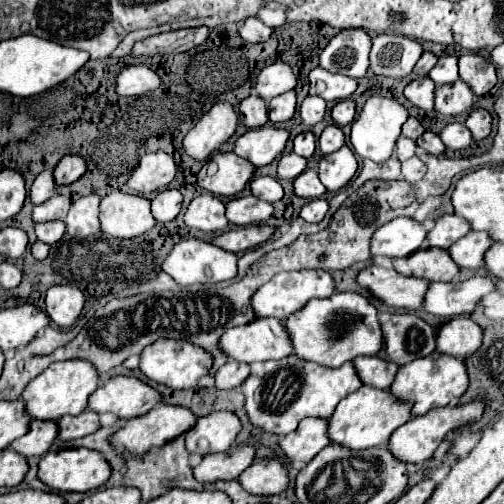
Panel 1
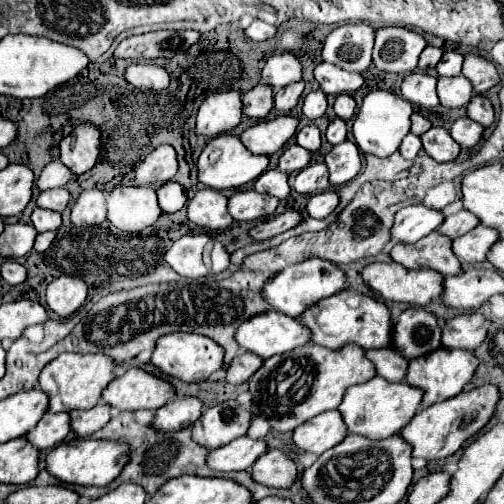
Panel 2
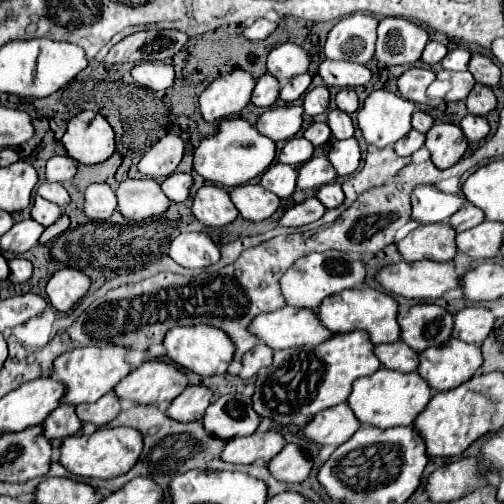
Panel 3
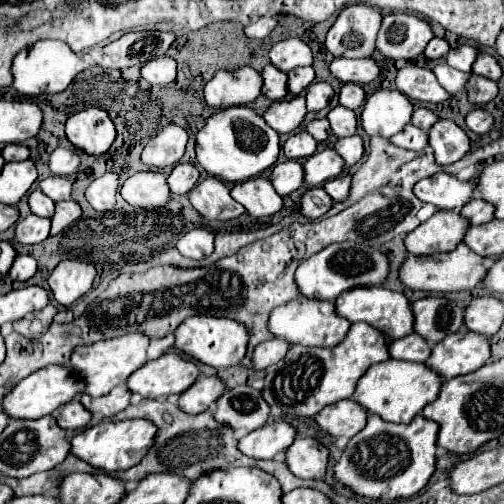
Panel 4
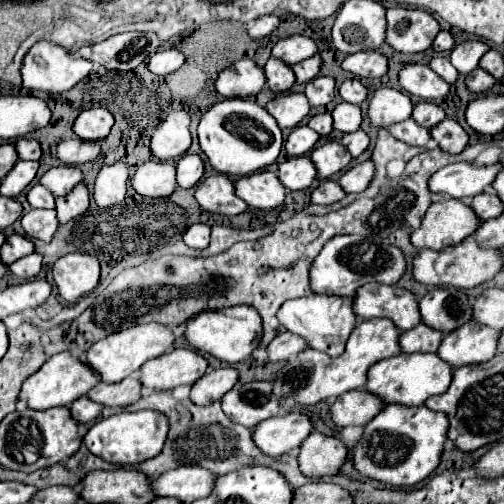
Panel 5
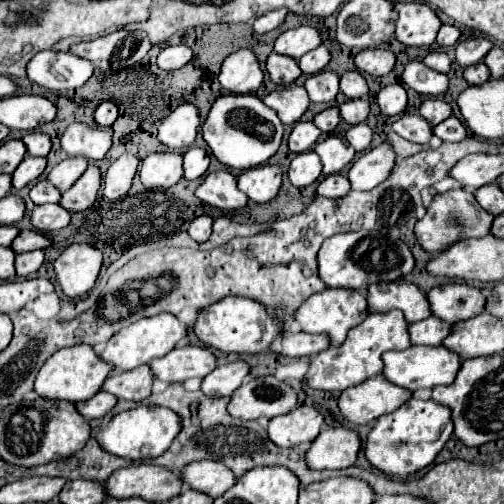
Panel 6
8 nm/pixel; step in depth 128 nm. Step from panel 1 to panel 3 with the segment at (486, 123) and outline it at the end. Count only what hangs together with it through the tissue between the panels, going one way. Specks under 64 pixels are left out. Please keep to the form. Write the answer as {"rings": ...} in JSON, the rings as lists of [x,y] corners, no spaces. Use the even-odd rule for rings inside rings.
{"rings":[[[476,84],[466,98],[466,106],[468,106],[470,114],[486,116],[488,112],[492,112],[496,108],[496,96],[488,86]]]}

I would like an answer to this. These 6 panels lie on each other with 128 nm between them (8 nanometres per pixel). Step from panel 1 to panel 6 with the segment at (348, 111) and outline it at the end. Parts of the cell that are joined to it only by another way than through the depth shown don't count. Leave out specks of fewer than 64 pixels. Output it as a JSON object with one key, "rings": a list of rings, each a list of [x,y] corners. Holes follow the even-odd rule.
{"rings":[[[346,72],[340,78],[340,90],[346,98],[356,100],[356,98],[364,98],[368,94],[368,84],[358,72]]]}

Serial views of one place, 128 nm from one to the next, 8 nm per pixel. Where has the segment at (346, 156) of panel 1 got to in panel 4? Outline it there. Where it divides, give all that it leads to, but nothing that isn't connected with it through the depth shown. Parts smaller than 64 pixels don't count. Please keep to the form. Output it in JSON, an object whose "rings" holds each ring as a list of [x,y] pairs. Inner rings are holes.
{"rings":[[[354,134],[354,136],[348,136],[348,138],[340,138],[336,142],[334,150],[342,156],[346,168],[350,168],[350,166],[354,166],[362,158],[364,142],[362,142],[362,138],[358,134]]]}

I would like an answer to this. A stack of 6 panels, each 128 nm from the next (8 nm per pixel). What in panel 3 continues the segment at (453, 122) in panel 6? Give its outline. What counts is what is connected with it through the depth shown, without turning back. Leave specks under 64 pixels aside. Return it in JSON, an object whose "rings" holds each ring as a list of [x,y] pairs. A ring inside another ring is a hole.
{"rings":[[[434,124],[426,134],[426,148],[432,154],[432,162],[438,168],[450,168],[466,152],[468,140],[462,136],[456,124]]]}

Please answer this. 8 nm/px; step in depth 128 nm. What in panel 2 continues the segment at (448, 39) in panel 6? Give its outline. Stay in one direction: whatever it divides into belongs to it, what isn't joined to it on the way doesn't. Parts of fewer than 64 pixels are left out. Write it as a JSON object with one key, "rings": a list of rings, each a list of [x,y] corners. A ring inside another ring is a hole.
{"rings":[[[426,46],[420,54],[420,62],[418,62],[418,68],[420,70],[426,70],[426,68],[434,68],[442,58],[442,50],[440,48],[434,48],[434,46]]]}

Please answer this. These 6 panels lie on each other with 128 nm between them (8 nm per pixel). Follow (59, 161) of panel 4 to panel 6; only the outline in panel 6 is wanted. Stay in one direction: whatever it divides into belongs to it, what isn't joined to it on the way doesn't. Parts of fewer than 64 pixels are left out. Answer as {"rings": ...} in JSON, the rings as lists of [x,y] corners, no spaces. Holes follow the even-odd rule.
{"rings":[[[70,124],[62,136],[62,148],[68,156],[84,156],[86,160],[102,160],[112,146],[108,128]]]}

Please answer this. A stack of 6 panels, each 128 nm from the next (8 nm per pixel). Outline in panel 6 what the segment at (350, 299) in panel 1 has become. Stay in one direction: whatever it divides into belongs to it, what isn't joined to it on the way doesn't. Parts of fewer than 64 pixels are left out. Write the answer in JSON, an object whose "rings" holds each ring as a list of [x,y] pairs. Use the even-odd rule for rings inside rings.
{"rings":[[[404,280],[370,284],[366,300],[368,300],[368,312],[388,312],[398,308],[404,312],[408,324],[420,322],[430,316],[426,294],[418,286]]]}

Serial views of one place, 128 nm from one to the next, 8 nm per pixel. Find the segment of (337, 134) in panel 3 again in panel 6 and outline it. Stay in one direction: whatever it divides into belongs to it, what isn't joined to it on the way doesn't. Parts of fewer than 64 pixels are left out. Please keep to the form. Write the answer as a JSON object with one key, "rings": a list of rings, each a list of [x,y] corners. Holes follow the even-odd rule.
{"rings":[[[360,98],[360,100],[348,100],[340,106],[340,118],[352,126],[360,124],[366,120],[370,112],[370,102],[366,98]]]}

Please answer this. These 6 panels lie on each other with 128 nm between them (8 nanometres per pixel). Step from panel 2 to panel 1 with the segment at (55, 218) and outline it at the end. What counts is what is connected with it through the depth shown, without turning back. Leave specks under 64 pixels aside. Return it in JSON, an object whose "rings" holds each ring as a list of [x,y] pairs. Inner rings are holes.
{"rings":[[[48,222],[48,224],[36,224],[36,238],[48,246],[54,246],[64,236],[64,222]]]}

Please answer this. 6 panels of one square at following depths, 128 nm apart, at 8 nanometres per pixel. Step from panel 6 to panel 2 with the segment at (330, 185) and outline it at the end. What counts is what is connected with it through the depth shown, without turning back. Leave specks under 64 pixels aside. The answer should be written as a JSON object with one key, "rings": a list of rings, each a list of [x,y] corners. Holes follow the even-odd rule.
{"rings":[[[290,210],[290,212],[284,212],[284,214],[280,214],[280,216],[274,216],[272,220],[268,218],[266,222],[250,228],[250,230],[248,230],[248,236],[250,236],[252,240],[268,240],[268,238],[272,238],[272,236],[278,236],[278,234],[294,228],[300,220],[302,220],[302,216],[300,216],[298,212],[294,212],[294,210]]]}

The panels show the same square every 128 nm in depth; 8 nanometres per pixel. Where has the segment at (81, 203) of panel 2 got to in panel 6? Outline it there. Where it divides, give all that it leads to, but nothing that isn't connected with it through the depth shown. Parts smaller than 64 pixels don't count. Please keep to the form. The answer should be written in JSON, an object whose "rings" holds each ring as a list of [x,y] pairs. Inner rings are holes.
{"rings":[[[132,154],[120,156],[116,162],[112,162],[104,174],[104,184],[102,184],[102,194],[108,200],[118,200],[124,198],[132,186],[132,178],[136,174],[138,158]]]}

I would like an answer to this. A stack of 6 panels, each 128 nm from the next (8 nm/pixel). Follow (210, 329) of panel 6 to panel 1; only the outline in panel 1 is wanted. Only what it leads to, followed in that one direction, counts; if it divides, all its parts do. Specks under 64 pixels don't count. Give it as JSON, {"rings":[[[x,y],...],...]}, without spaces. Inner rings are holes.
{"rings":[[[158,340],[142,350],[138,368],[148,380],[170,386],[174,390],[188,390],[188,388],[194,388],[196,382],[208,374],[210,364],[212,360],[208,360],[208,354],[200,352],[200,348],[196,348],[194,344],[188,344],[186,340]]]}

